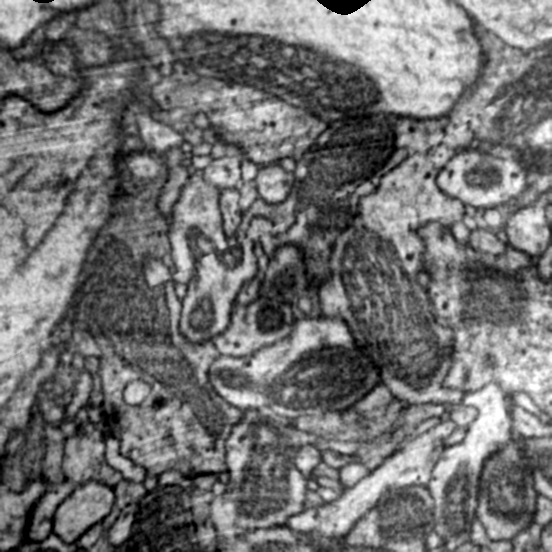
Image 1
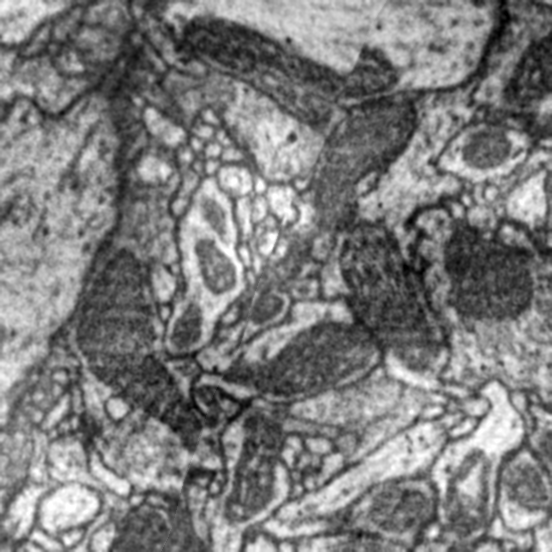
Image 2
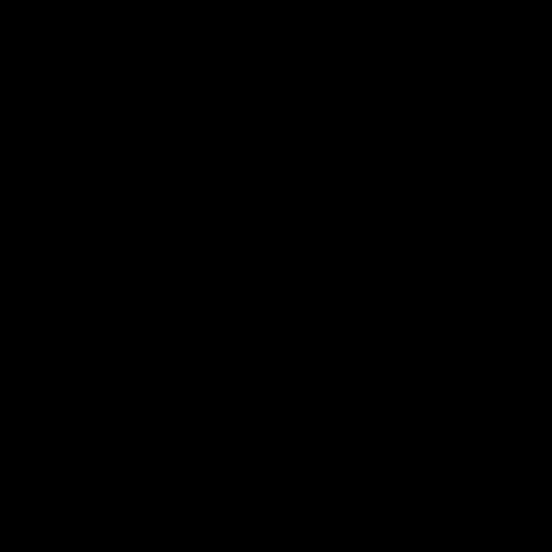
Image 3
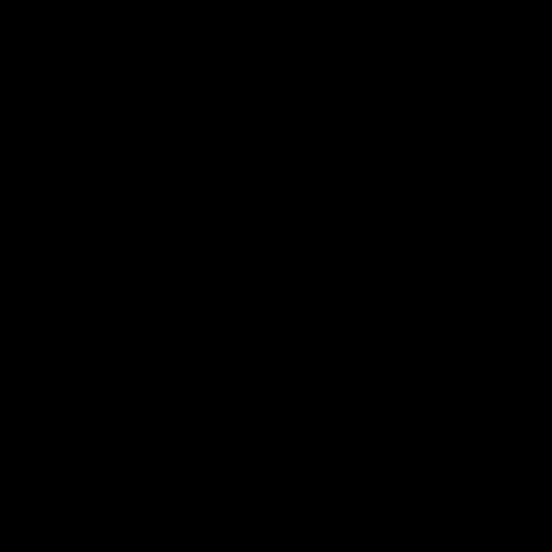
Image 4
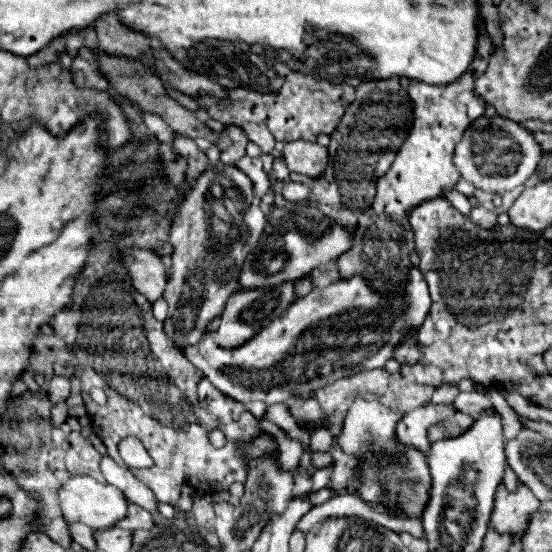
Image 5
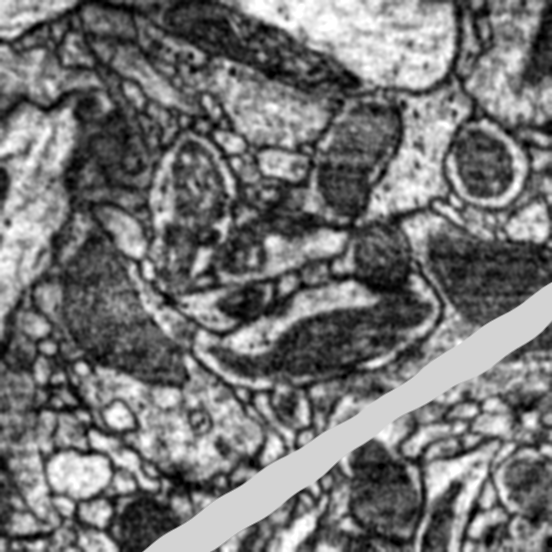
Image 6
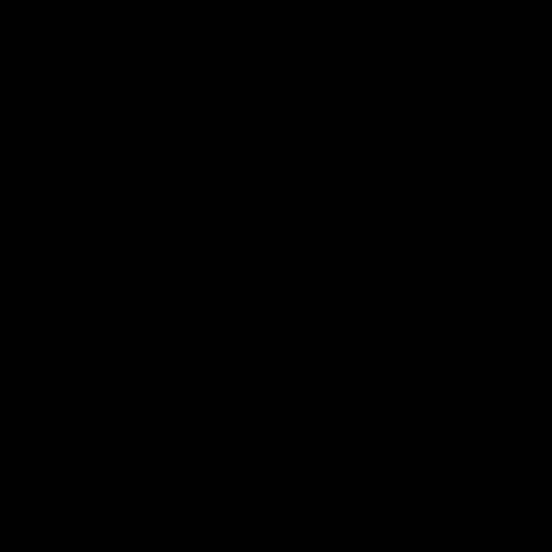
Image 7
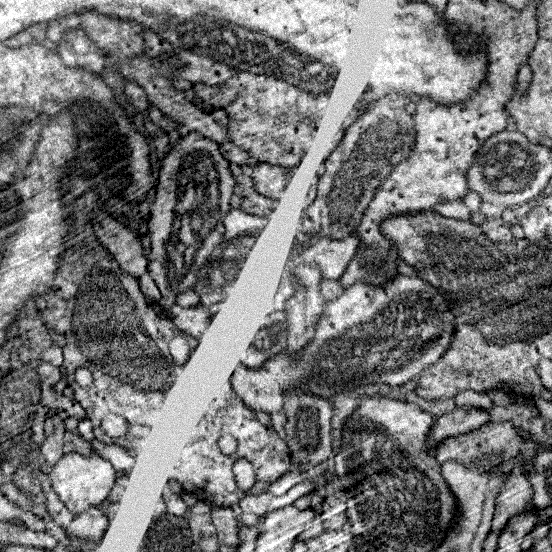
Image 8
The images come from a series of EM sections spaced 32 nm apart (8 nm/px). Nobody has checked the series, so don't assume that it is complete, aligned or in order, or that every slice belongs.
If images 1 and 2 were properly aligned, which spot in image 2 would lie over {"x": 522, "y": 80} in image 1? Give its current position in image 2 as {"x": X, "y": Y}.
{"x": 550, "y": 40}

